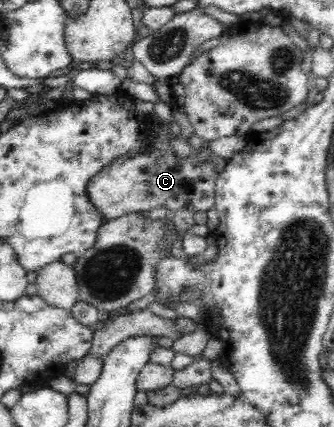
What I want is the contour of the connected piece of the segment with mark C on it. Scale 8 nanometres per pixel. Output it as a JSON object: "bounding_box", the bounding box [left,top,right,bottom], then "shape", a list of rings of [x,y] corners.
{"bounding_box":[86,152,215,222],"shape":[[[171,152],[165,156],[135,154],[131,157],[121,157],[93,175],[86,184],[86,195],[101,213],[103,222],[109,222],[120,216],[150,211],[161,206],[167,206],[171,210],[187,208],[193,212],[205,212],[215,202],[215,185],[213,168],[206,160],[201,162],[193,156],[189,160],[175,160]]]}

